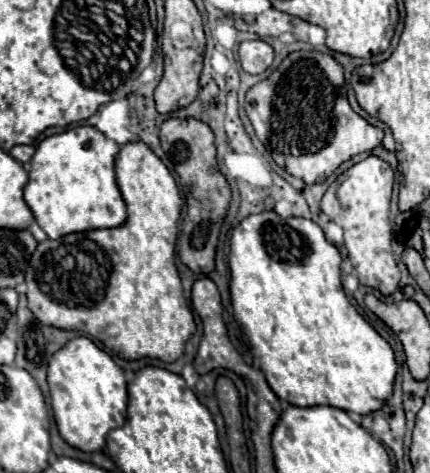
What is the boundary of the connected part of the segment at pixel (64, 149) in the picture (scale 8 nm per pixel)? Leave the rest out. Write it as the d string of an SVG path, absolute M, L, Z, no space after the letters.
M88 125L46 137L38 145L30 161L30 181L24 187L24 201L50 239L90 229L118 227L126 221L126 205L114 177L116 153L118 143Z

